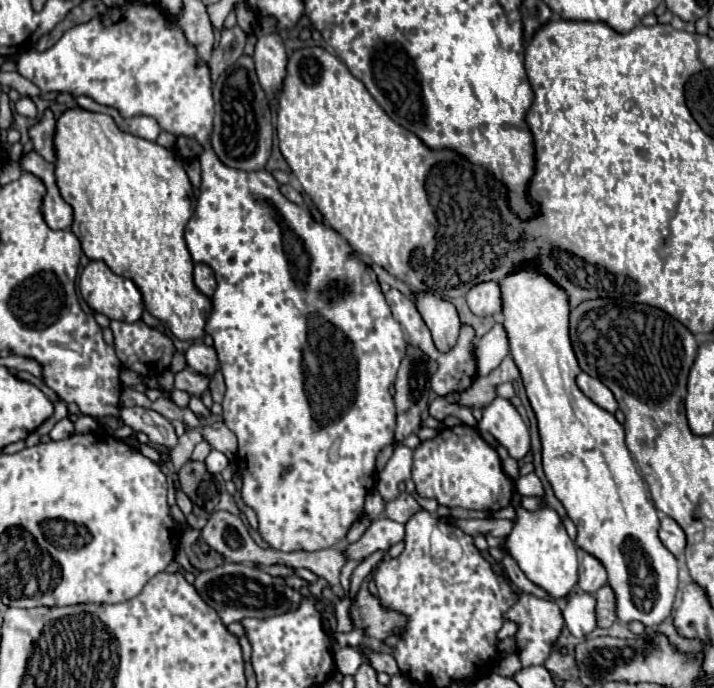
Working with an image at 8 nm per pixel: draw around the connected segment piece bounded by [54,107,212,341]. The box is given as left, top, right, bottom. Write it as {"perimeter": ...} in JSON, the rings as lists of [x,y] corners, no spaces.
{"perimeter":[[[68,109],[56,123],[56,183],[66,203],[74,209],[72,231],[80,237],[82,251],[88,259],[102,259],[114,273],[134,281],[142,293],[142,303],[150,315],[170,327],[178,339],[202,339],[206,315],[212,309],[210,299],[194,285],[194,261],[184,241],[184,227],[196,209],[192,183],[182,161],[168,149],[122,133],[110,115],[86,113],[84,109]]]}

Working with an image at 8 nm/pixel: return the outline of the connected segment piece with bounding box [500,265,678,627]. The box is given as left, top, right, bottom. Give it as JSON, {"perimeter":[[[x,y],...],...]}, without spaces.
{"perimeter":[[[522,265],[522,269],[518,269],[518,273],[510,273],[510,277],[506,277],[506,281],[500,283],[502,287],[502,299],[504,299],[504,309],[502,309],[502,315],[504,315],[504,329],[508,333],[508,341],[510,341],[510,353],[522,373],[522,381],[524,381],[524,387],[526,387],[526,393],[528,393],[528,399],[530,399],[530,405],[536,413],[536,419],[538,419],[538,429],[540,429],[540,437],[542,437],[542,463],[544,463],[544,473],[546,473],[546,479],[550,481],[558,501],[564,505],[568,517],[574,521],[576,529],[578,529],[578,537],[576,537],[576,545],[588,553],[594,553],[594,557],[598,557],[606,571],[608,571],[608,585],[614,589],[616,593],[616,599],[618,599],[618,619],[622,623],[630,623],[630,621],[642,621],[646,627],[654,627],[658,623],[662,623],[672,607],[674,607],[674,601],[676,601],[676,593],[678,593],[678,563],[676,563],[676,557],[662,545],[660,537],[658,537],[658,529],[660,529],[660,521],[658,521],[658,515],[656,515],[656,509],[650,505],[648,501],[648,493],[644,489],[644,481],[642,477],[638,475],[638,469],[632,461],[632,455],[624,443],[624,427],[616,421],[616,417],[608,411],[604,411],[602,407],[598,407],[596,403],[592,403],[576,385],[576,375],[580,373],[578,369],[578,361],[574,357],[574,351],[572,351],[572,343],[570,343],[570,337],[568,337],[568,315],[570,315],[570,307],[568,307],[568,297],[566,293],[562,293],[562,289],[558,289],[558,285],[554,285],[552,281],[546,281],[546,277],[538,277],[538,273],[534,273],[534,269],[526,269],[526,265]]]}

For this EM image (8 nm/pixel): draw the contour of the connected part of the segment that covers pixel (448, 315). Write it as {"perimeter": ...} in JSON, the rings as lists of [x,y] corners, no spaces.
{"perimeter":[[[416,293],[416,295],[418,295],[416,307],[422,313],[428,329],[432,331],[436,349],[442,353],[450,351],[456,345],[458,333],[460,333],[460,319],[458,319],[456,307],[428,293]]]}

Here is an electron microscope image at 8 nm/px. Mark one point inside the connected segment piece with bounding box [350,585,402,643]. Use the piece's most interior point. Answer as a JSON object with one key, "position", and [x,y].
{"position":[379,623]}

